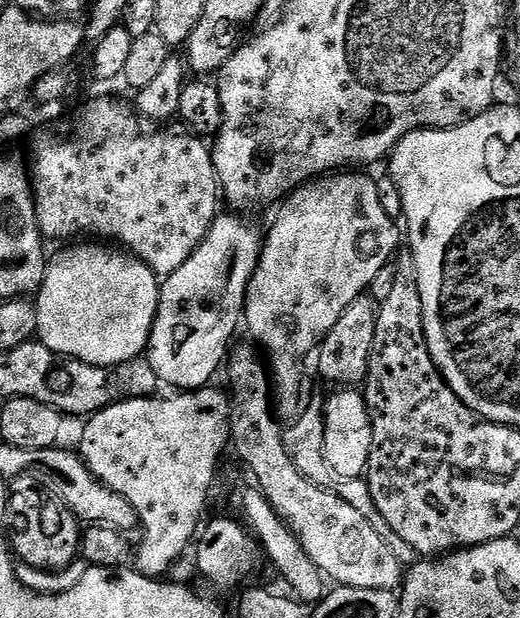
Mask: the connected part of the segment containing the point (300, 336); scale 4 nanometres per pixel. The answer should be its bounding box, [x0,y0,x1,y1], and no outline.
[243,172,398,420]

